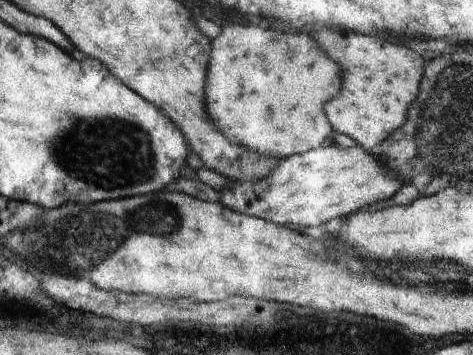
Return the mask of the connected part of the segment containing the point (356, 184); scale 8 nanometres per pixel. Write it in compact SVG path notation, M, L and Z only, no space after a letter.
M332 142L309 150L306 154L279 159L278 166L268 174L268 178L254 177L253 180L233 181L233 183L219 191L219 202L222 205L230 210L239 211L240 214L274 222L277 226L298 226L298 228L318 226L328 220L360 211L360 208L364 208L366 204L391 200L405 185L402 172L387 168L378 154L364 150L360 145L348 148Z

